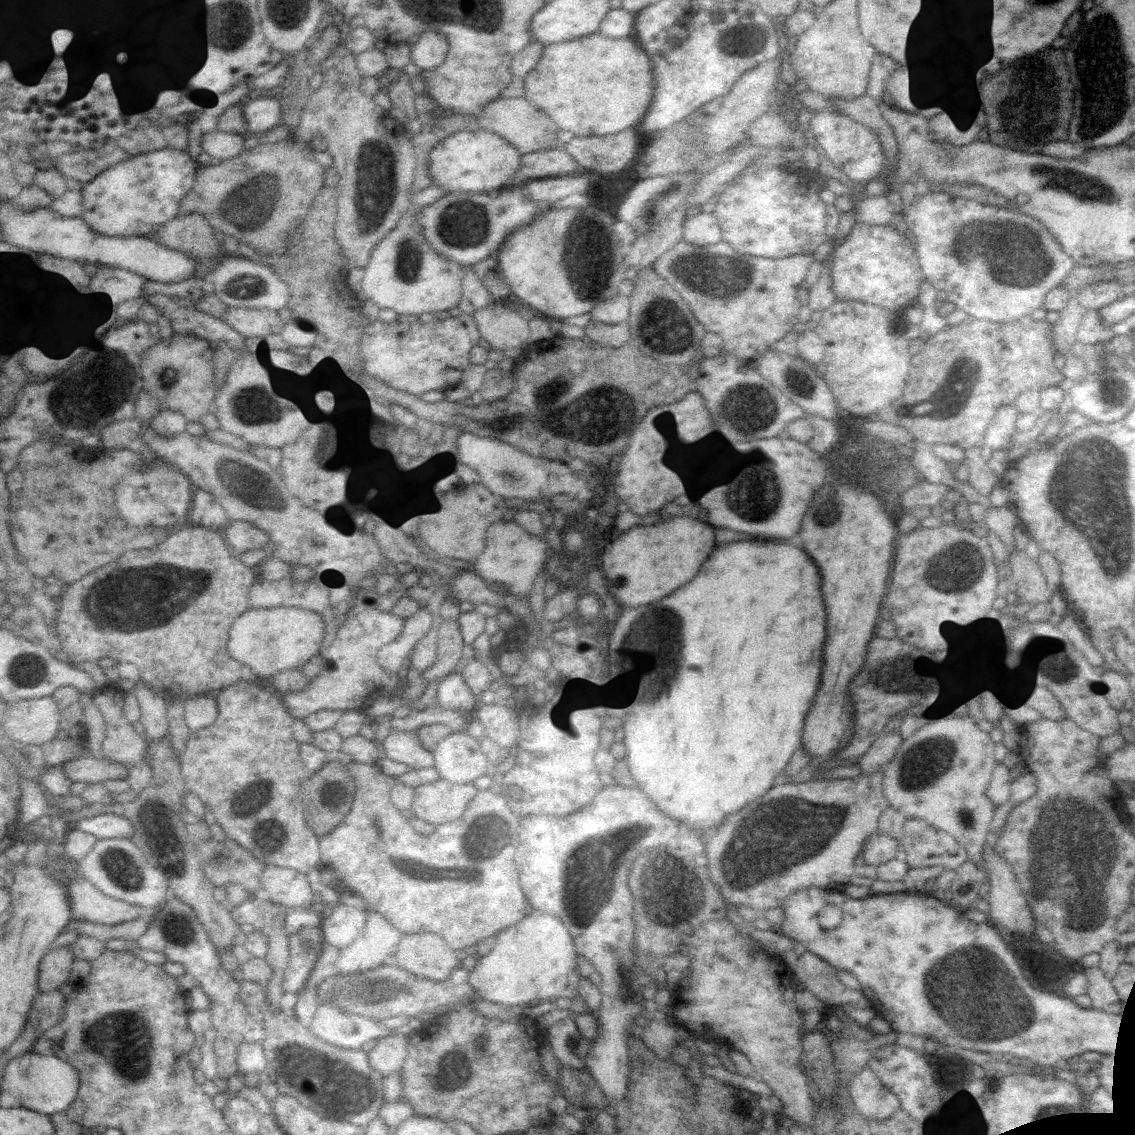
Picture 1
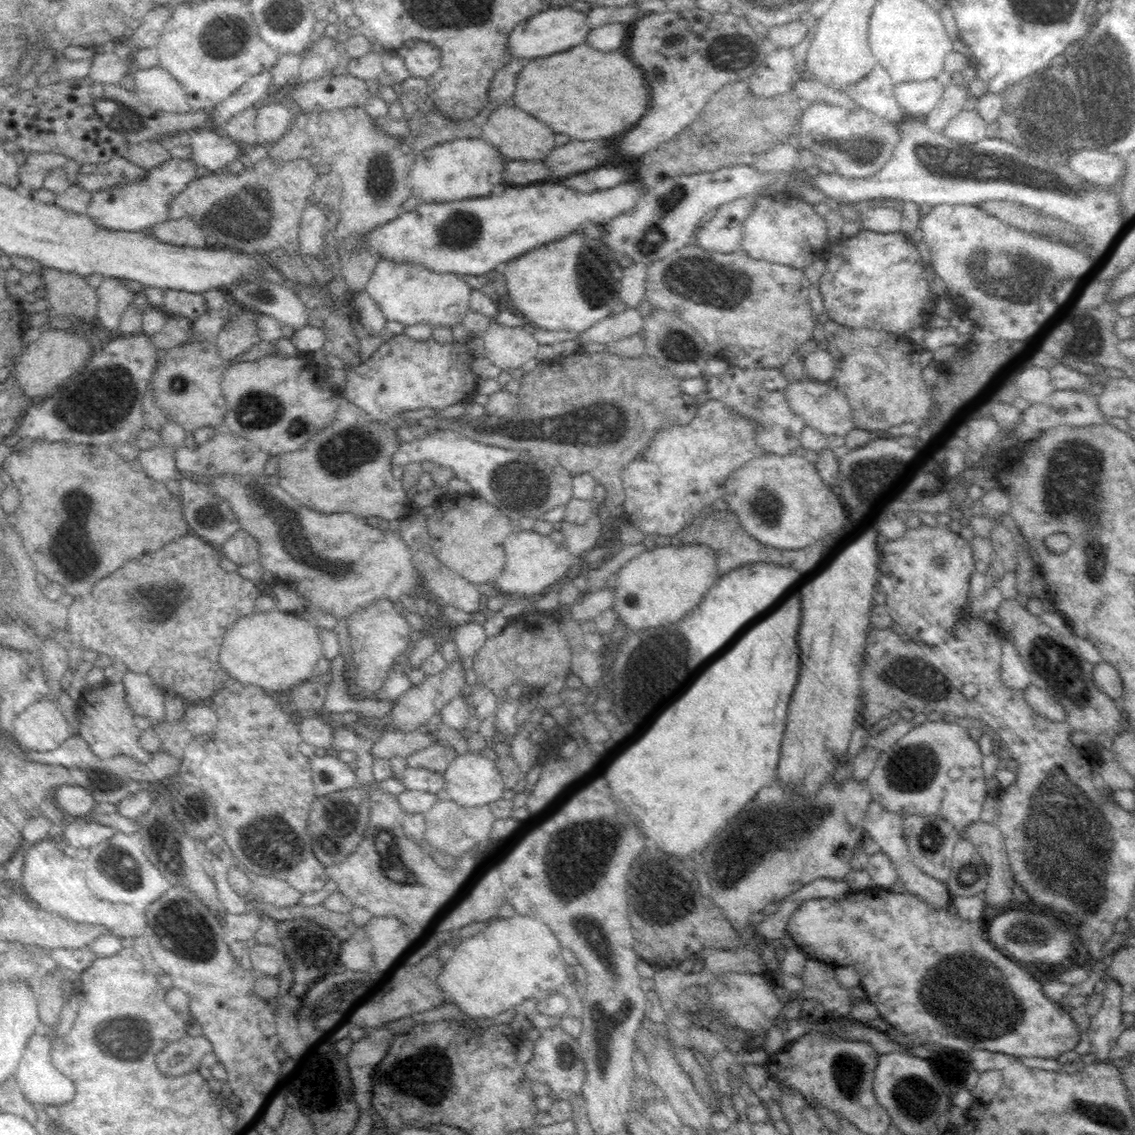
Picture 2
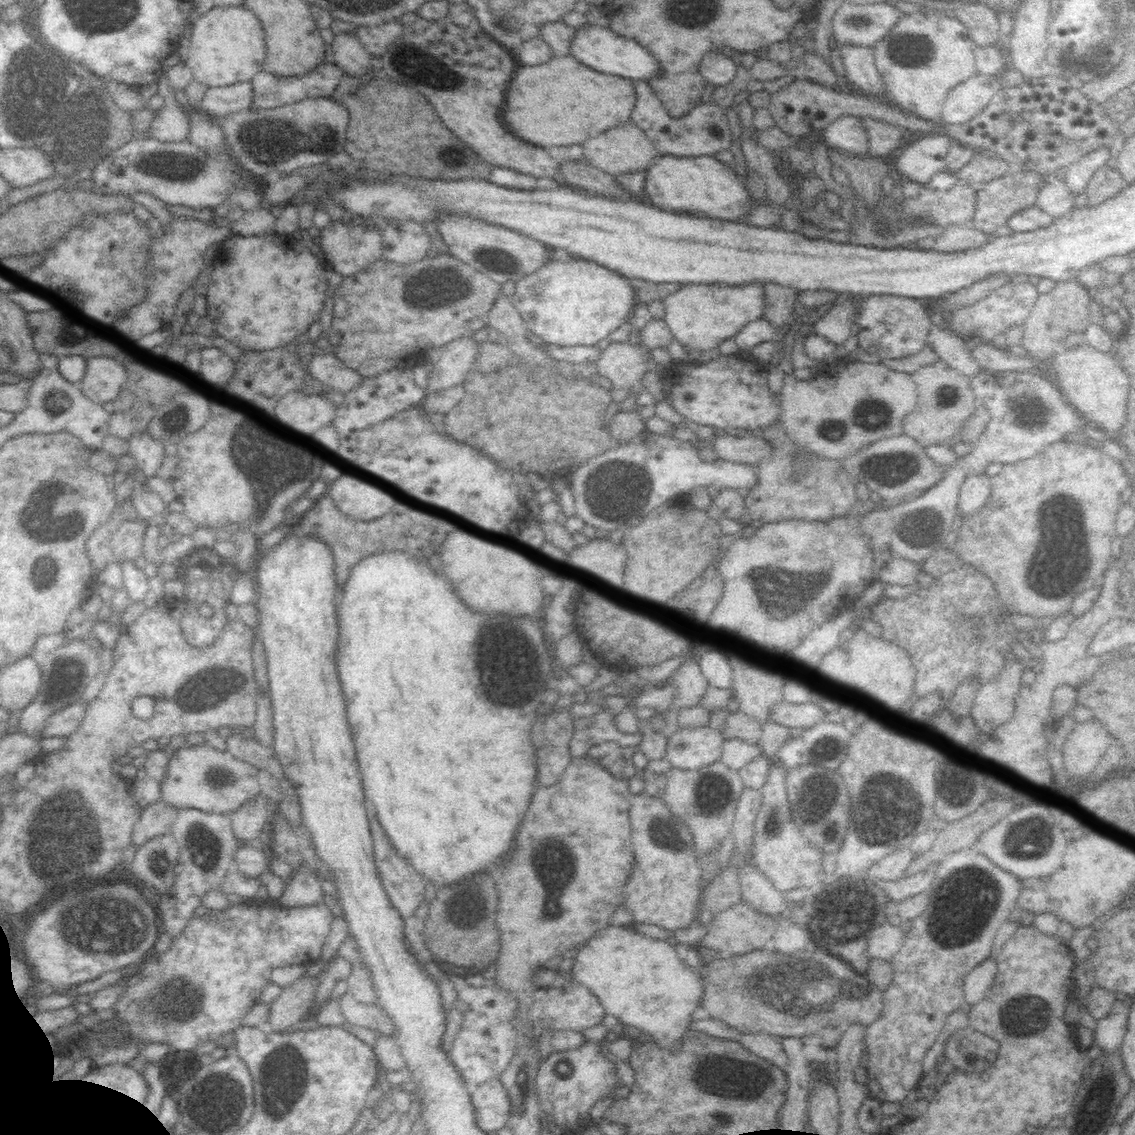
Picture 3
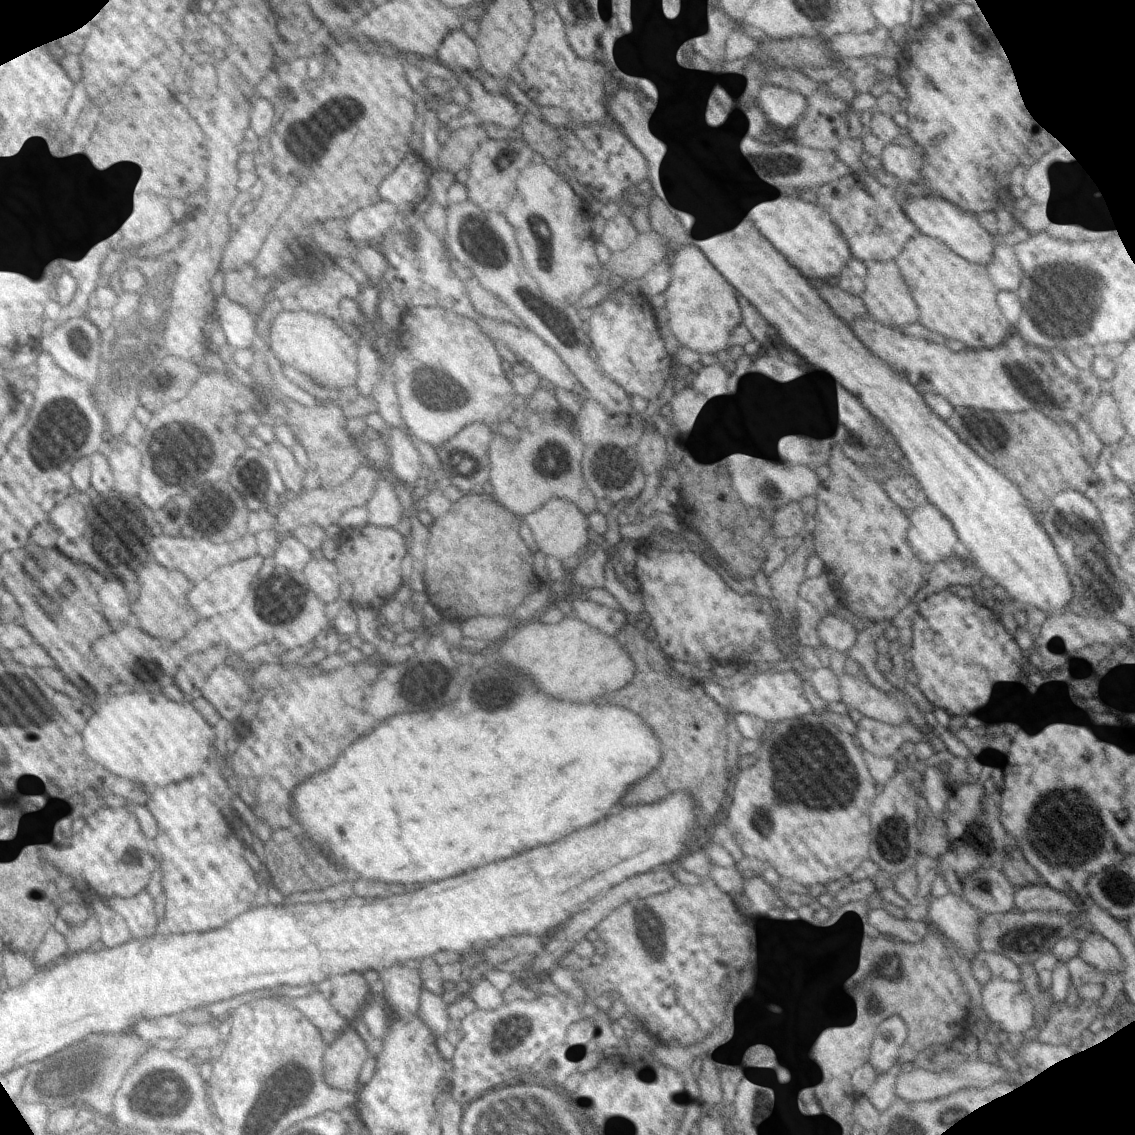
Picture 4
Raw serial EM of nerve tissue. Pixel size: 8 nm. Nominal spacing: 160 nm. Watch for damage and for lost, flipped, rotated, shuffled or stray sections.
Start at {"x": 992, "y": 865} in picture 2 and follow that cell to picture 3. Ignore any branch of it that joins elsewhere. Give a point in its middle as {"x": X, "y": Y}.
{"x": 156, "y": 819}

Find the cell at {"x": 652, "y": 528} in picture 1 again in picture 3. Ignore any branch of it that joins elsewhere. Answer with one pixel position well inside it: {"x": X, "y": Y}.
{"x": 490, "y": 571}

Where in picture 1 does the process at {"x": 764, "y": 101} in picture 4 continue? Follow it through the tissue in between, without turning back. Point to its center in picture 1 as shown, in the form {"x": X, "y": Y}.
{"x": 262, "y": 115}

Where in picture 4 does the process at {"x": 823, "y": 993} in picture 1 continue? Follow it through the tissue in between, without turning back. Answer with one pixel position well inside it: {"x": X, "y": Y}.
{"x": 344, "y": 1056}

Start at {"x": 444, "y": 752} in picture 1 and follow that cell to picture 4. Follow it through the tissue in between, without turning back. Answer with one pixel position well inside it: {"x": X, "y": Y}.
{"x": 321, "y": 575}

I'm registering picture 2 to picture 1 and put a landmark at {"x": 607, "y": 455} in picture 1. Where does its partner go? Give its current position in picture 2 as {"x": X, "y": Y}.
{"x": 616, "y": 463}

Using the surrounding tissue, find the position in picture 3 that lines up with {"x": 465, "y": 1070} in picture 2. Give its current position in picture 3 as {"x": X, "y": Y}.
{"x": 666, "y": 1069}

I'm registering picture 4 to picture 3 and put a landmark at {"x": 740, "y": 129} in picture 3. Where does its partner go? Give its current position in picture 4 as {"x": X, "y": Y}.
{"x": 847, "y": 176}

